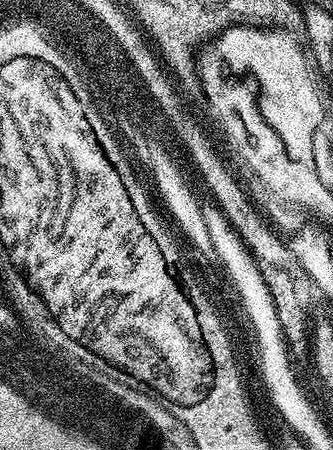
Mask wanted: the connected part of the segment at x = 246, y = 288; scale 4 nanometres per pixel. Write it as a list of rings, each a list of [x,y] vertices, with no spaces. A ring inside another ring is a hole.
[[[208,197],[207,200],[204,198],[200,202],[200,209],[222,270],[232,287],[235,287],[239,294],[244,313],[248,315],[249,321],[253,323],[253,327],[256,329],[257,339],[263,339],[263,351],[267,351],[267,375],[272,381],[281,381],[281,375],[287,375],[292,371],[292,369],[283,367],[283,356],[289,352],[282,327],[278,323],[277,309],[274,308],[273,297],[265,285],[263,275],[259,270],[259,264],[224,215],[224,208],[214,198]]]

